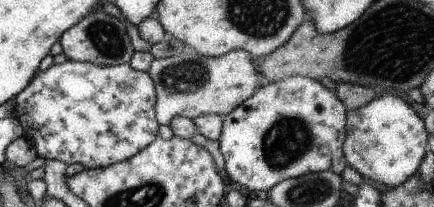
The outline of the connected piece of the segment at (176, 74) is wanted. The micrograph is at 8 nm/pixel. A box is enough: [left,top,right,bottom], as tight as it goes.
[147,46,265,126]

